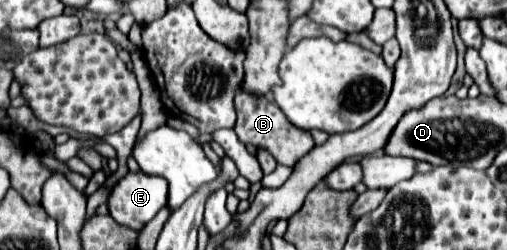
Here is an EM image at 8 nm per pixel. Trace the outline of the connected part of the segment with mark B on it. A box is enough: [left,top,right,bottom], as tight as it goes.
[235,86,315,166]

